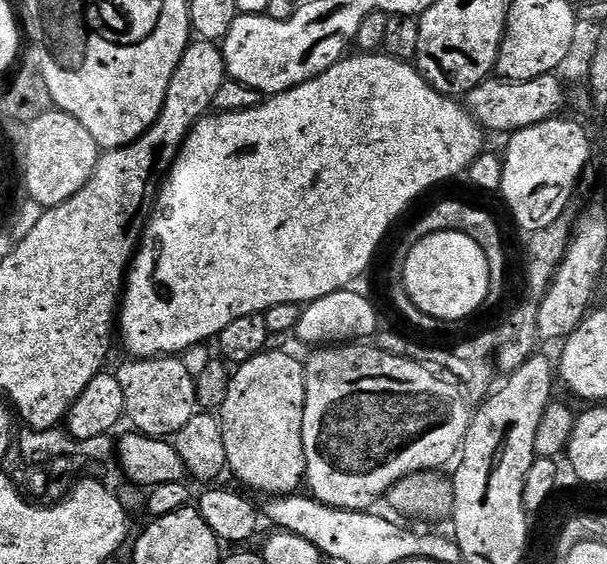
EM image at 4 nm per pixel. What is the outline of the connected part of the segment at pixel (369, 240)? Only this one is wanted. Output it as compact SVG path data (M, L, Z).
M350 54L345 58L333 64L328 70L324 70L324 74L320 74L315 80L304 82L300 86L296 86L287 92L281 92L278 96L271 96L263 99L257 108L249 108L243 112L218 112L217 114L207 114L194 125L194 129L188 134L188 138L184 142L184 146L178 151L178 156L174 159L174 164L170 167L169 173L161 185L156 201L156 207L146 225L145 232L142 233L142 243L139 244L137 252L134 253L134 263L130 265L130 271L126 273L126 283L120 301L120 311L116 317L117 327L120 329L120 340L122 336L122 344L130 351L129 355L134 358L145 358L148 356L178 356L183 352L187 352L192 346L197 344L206 344L215 338L218 338L226 326L229 326L238 318L256 315L258 313L265 314L272 306L280 306L280 302L292 302L293 304L307 305L314 300L324 298L333 292L340 292L351 287L350 284L366 267L370 264L370 259L374 256L374 251L378 248L378 243L386 236L386 231L393 226L398 220L398 215L413 202L417 196L425 194L429 188L434 188L437 184L442 184L445 180L450 180L453 176L458 176L470 169L472 164L476 162L479 155L484 152L482 146L482 135L484 129L481 124L476 123L470 117L469 112L457 99L447 98L443 92L438 92L430 85L423 76L418 73L417 67L413 63L397 60L385 54Z

